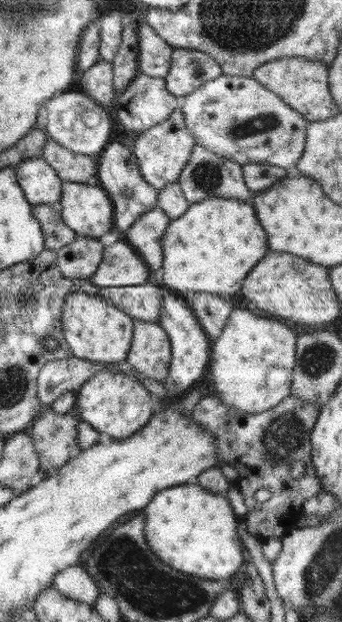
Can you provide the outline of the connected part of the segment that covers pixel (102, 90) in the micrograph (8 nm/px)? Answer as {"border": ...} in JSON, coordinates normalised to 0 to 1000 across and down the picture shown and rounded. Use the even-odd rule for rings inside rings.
{"border":[[[289,98],[263,111],[240,116],[234,129],[237,150],[263,156],[281,166],[330,166],[345,146],[330,137],[330,108],[325,100]]]}

